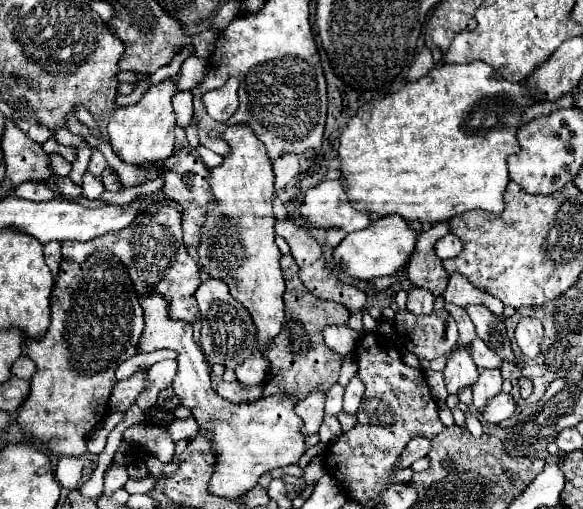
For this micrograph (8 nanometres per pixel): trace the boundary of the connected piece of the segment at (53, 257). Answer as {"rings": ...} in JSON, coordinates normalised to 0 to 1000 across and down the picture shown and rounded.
{"rings":[[[79,475],[75,479],[75,503],[79,503],[79,519],[86,523],[86,534],[89,538],[99,538],[99,523],[103,523],[103,511],[106,511],[106,499],[103,499],[103,475]]]}

